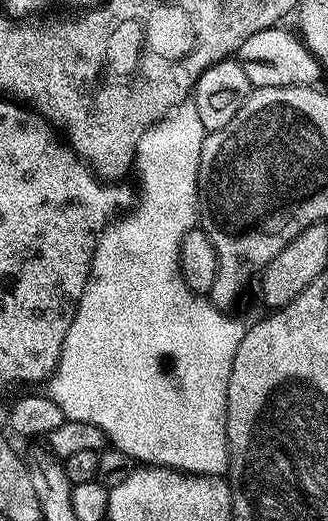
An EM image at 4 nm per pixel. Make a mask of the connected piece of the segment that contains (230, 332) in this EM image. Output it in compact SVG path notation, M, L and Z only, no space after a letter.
M192 99L177 106L160 123L152 125L143 135L137 148L135 162L135 173L138 173L143 181L144 196L141 199L141 206L130 217L110 224L98 239L93 262L89 268L89 277L85 281L85 290L77 301L77 310L71 327L67 331L67 339L63 343L57 371L47 382L47 388L49 388L47 393L55 403L59 403L59 407L68 420L94 422L105 433L105 440L112 448L131 455L134 462L142 466L159 465L162 469L176 469L178 473L188 473L198 477L216 477L224 474L229 468L227 383L231 379L231 363L235 363L235 351L239 351L239 343L243 343L247 325L246 322L228 317L230 314L226 310L218 309L202 294L191 292L179 267L179 247L183 235L187 235L187 231L194 228L199 221L197 176L199 175L199 155L203 151L205 135L203 123L199 123L199 111Z

